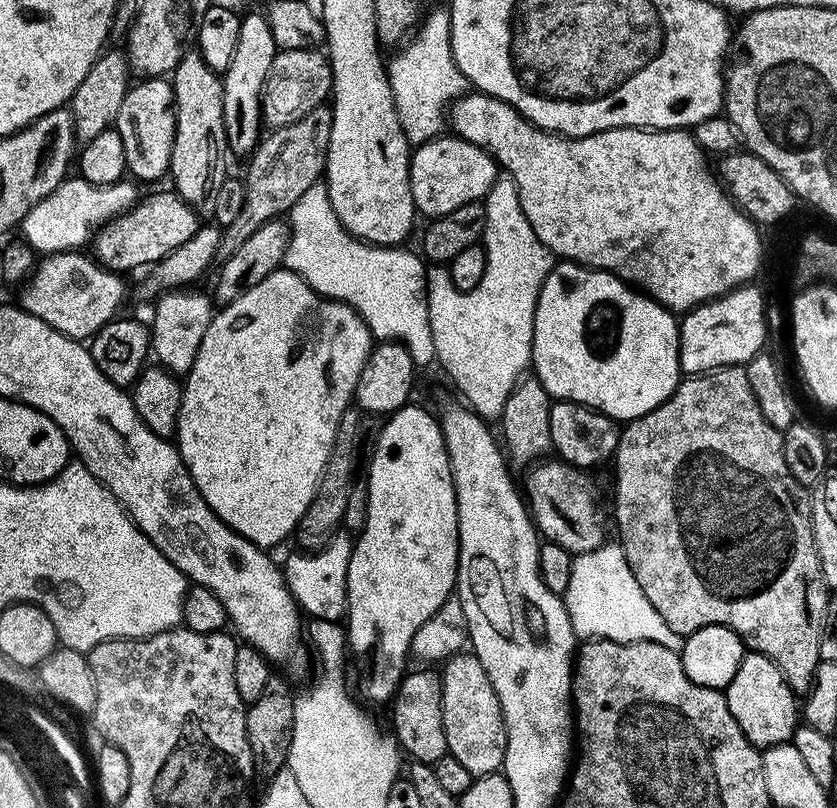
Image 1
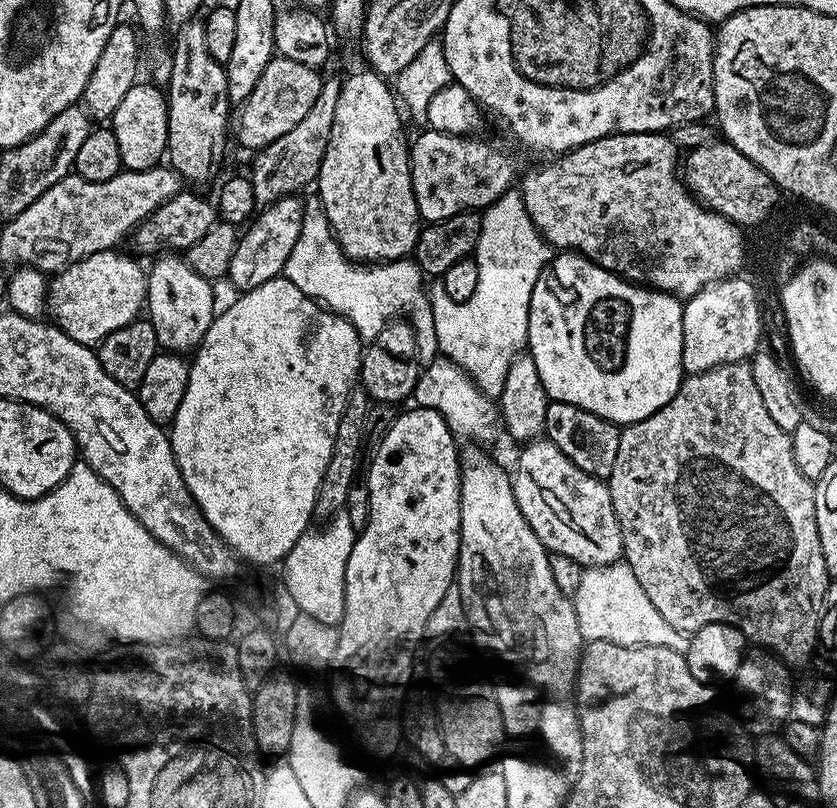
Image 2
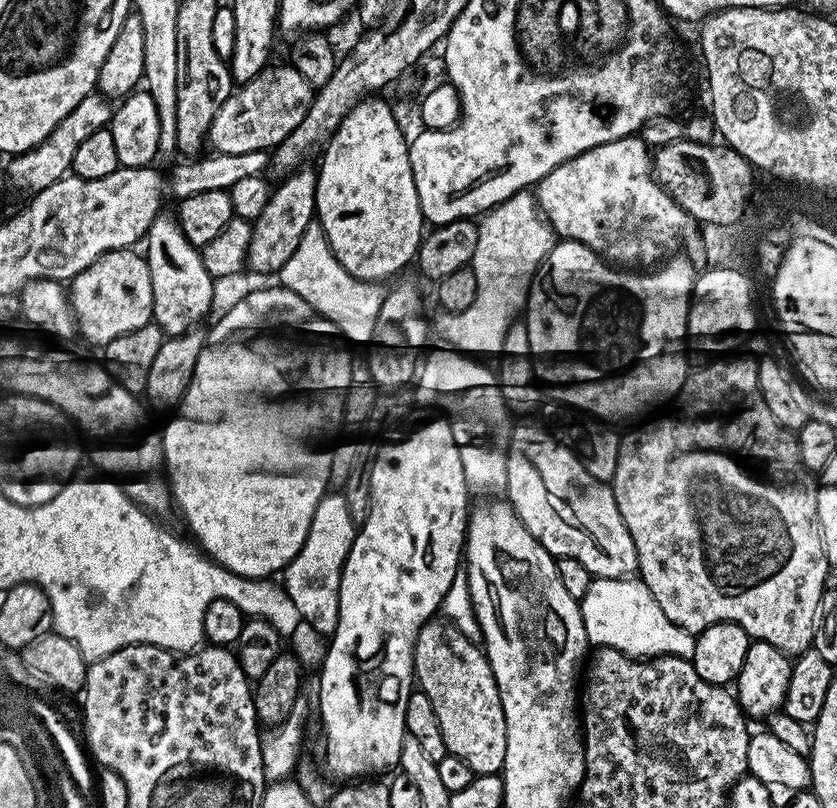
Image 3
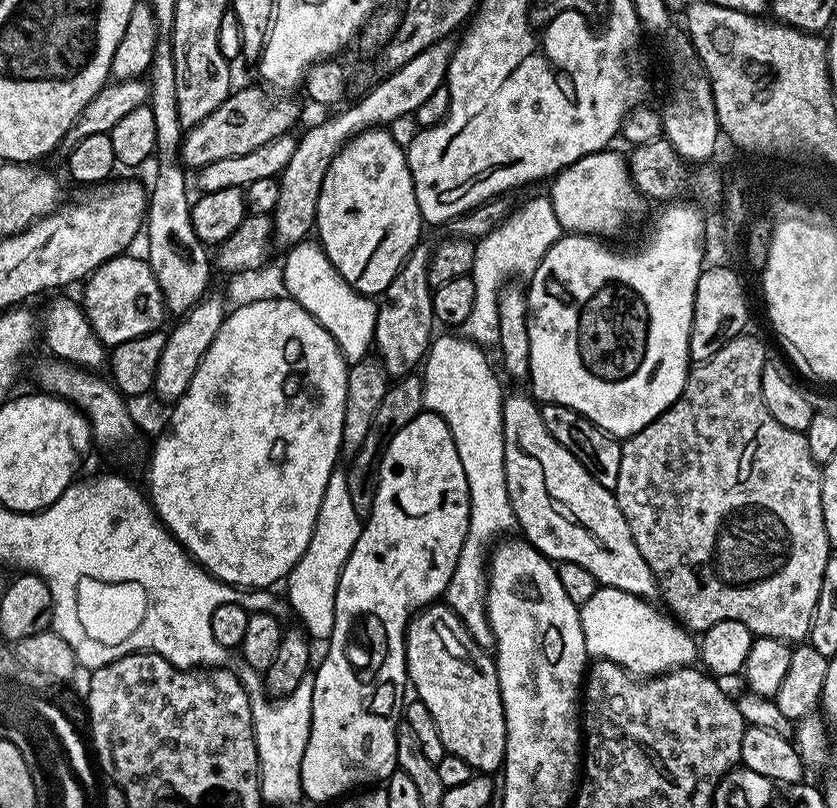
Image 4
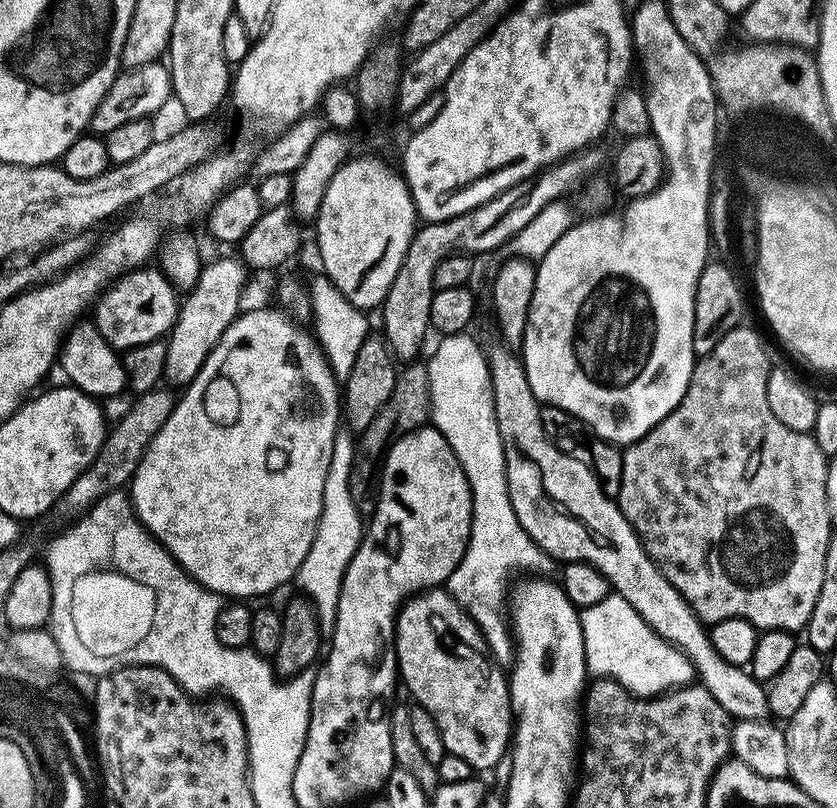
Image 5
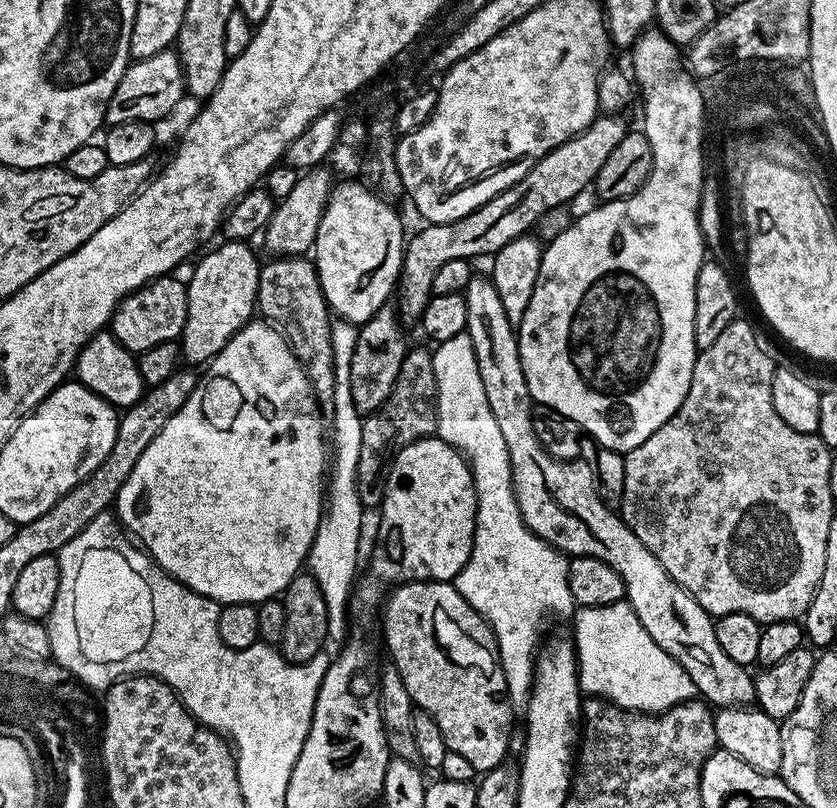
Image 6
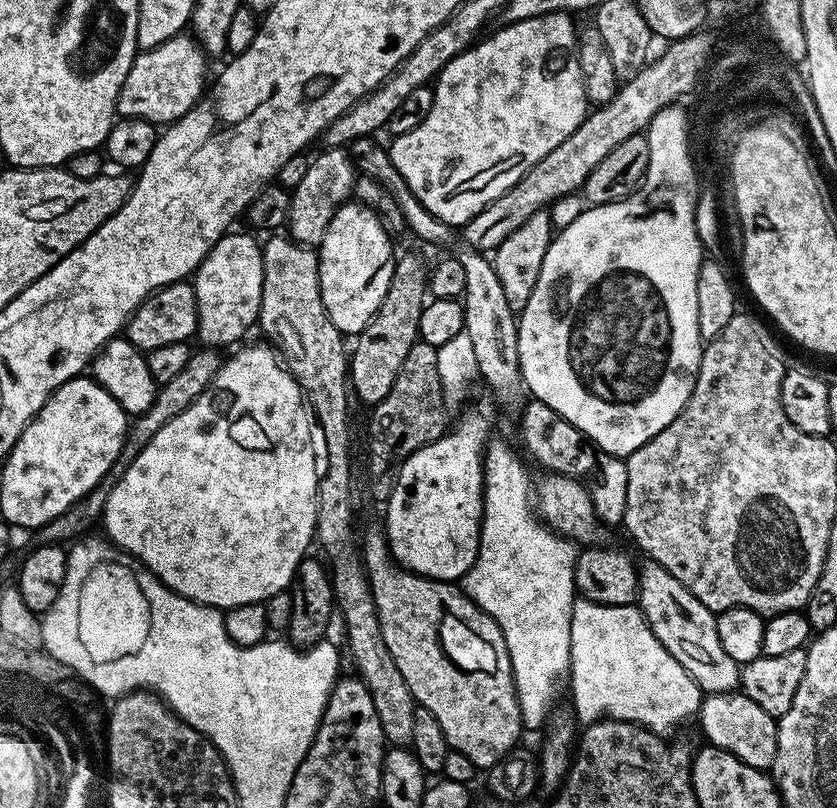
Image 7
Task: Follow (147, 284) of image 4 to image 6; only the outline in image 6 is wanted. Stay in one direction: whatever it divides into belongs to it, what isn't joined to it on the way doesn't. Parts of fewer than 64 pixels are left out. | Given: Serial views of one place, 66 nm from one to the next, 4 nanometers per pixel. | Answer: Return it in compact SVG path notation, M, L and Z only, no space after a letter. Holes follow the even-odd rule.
M172 274L159 276L156 280L145 284L143 288L139 288L137 292L131 292L129 296L118 305L115 314L112 315L110 331L114 338L118 338L118 342L122 342L122 346L126 346L126 350L130 350L133 354L139 354L150 350L154 346L158 346L162 342L170 342L171 340L179 341L186 326L188 290L185 281L183 279L175 280L176 278L177 277Z

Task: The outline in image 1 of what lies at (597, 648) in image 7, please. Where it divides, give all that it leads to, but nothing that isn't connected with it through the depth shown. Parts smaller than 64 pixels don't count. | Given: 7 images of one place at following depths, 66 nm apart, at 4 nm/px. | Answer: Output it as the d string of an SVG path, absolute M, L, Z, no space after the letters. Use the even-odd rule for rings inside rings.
M606 542L593 552L579 553L572 561L570 586L562 593L562 599L577 637L615 640L618 644L645 640L677 650L684 646L684 637L670 630L666 618L650 606L650 598L638 586L638 578L634 578L619 542Z

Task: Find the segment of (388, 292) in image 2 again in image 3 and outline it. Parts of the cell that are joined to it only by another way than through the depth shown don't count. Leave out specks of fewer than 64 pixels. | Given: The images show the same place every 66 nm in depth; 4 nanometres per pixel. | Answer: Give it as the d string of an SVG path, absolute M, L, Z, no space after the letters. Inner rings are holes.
M319 222L306 226L302 242L298 242L293 256L286 261L286 266L282 266L278 280L283 287L305 300L316 313L329 320L349 345L371 345L374 322L378 319L378 310L382 310L385 289L371 280L354 278L354 274L344 269L334 250L330 250L330 242Z

